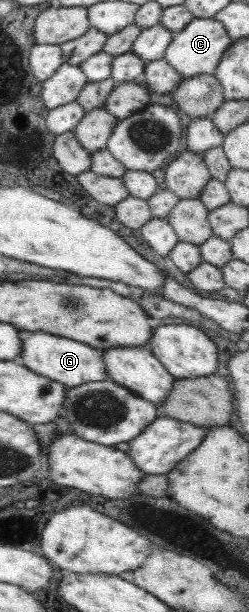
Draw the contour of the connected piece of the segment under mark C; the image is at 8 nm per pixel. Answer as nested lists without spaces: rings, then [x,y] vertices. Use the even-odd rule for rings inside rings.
[[[194,18],[182,31],[177,31],[172,36],[164,58],[183,78],[192,78],[201,74],[214,75],[220,58],[233,42],[226,28],[214,18]]]

